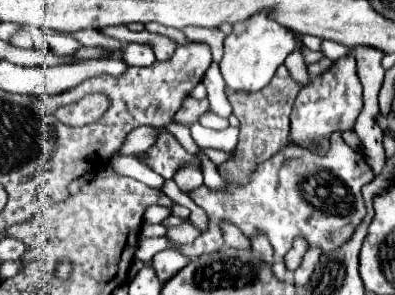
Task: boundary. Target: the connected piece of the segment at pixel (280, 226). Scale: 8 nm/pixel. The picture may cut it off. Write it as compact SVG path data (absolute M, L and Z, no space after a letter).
M335 132L329 150L323 156L303 150L295 144L289 144L283 152L279 152L279 158L281 156L285 158L285 162L277 170L277 182L275 164L257 164L249 182L245 184L225 182L225 188L221 190L211 190L201 184L199 188L191 190L189 198L207 212L207 230L195 242L183 246L173 246L167 236L141 238L135 258L151 262L153 254L169 248L175 248L191 260L203 254L213 254L223 248L223 230L219 226L221 222L235 224L247 238L267 236L277 258L283 258L291 250L297 236L305 238L311 248L319 248L323 252L339 250L353 236L353 232L359 228L359 222L363 222L367 214L361 188L369 184L375 174L365 162L365 156L349 148L339 132Z

